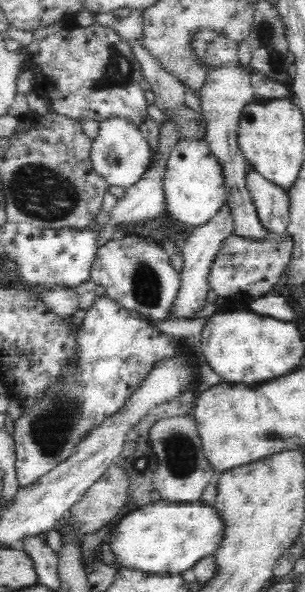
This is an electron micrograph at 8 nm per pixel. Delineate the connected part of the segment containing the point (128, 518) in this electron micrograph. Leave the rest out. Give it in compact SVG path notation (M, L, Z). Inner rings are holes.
M159 500L125 515L112 532L110 543L123 568L139 568L151 574L181 574L221 549L227 535L225 527L214 504L202 500L183 504Z

